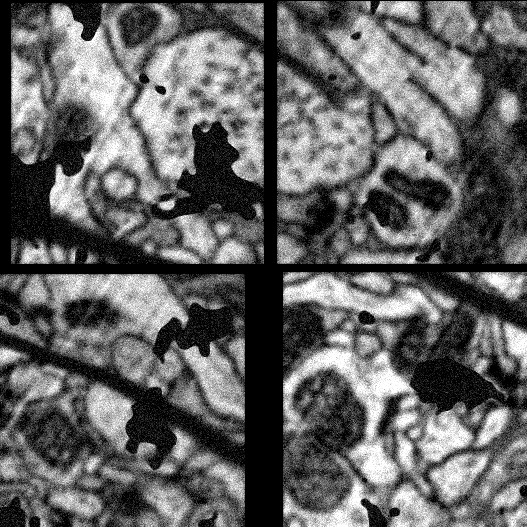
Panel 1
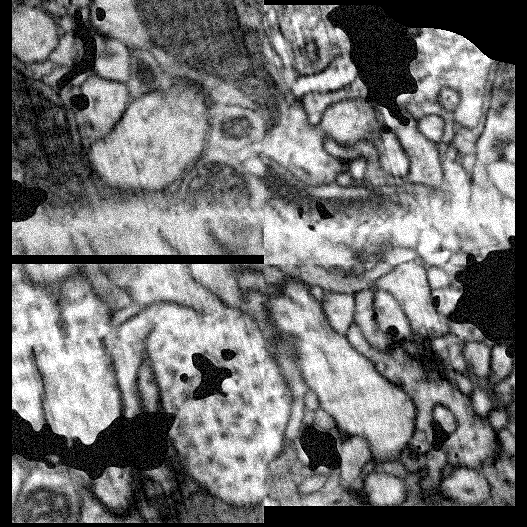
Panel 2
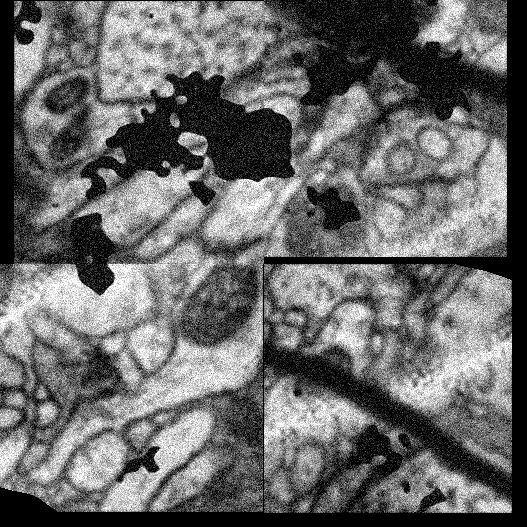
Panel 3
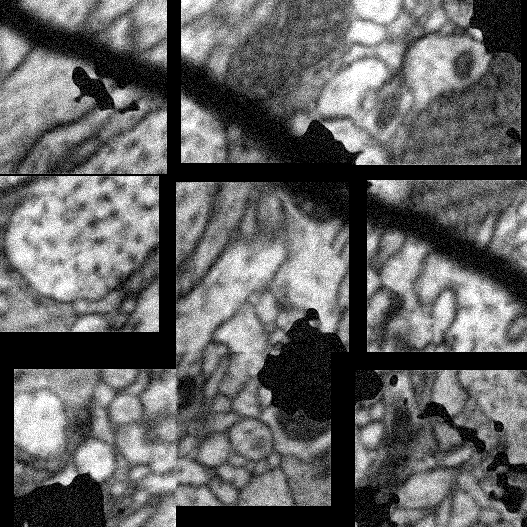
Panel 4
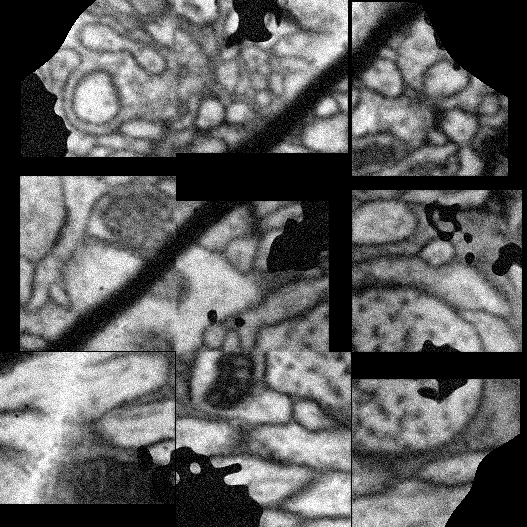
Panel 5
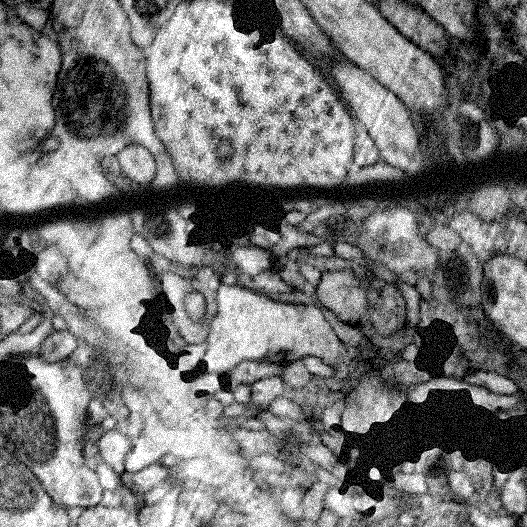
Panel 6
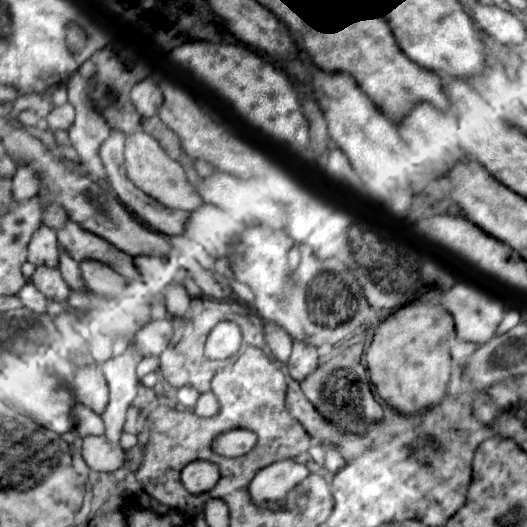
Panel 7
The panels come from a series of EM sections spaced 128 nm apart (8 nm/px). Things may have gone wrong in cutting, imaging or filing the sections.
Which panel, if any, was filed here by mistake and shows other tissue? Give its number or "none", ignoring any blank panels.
none

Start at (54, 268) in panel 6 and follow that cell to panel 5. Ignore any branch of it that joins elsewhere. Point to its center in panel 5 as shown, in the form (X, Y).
(383, 76)

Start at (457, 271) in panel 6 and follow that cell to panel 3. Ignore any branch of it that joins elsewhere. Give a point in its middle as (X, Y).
(68, 383)

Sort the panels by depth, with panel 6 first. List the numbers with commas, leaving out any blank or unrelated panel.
6, 1, 3, 5, 7, 4, 2

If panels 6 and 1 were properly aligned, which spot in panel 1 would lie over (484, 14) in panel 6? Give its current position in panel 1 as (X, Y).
(475, 15)

